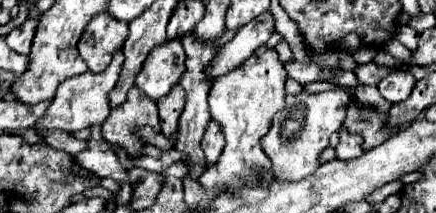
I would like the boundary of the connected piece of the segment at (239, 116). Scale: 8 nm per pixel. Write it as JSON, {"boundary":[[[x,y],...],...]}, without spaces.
{"boundary":[[[261,47],[239,69],[219,77],[211,85],[209,113],[221,125],[227,143],[223,147],[219,161],[199,177],[199,183],[207,191],[217,191],[217,195],[221,195],[233,193],[243,187],[261,185],[263,181],[271,181],[273,177],[269,173],[271,165],[259,141],[269,131],[275,113],[285,107],[285,79],[287,71],[279,61],[277,51]]]}

